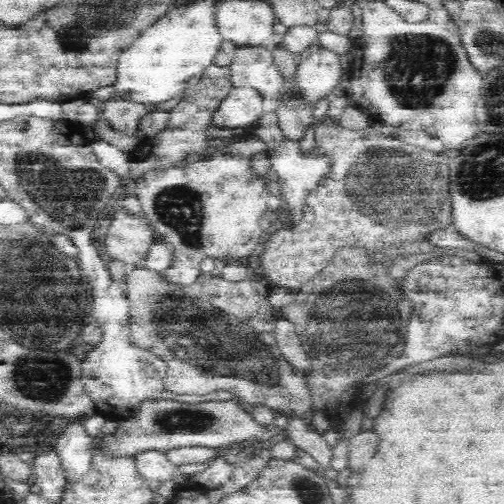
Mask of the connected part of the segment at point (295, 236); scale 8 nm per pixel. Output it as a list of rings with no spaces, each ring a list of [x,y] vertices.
[[[326,118],[324,122],[318,124],[315,127],[315,152],[321,154],[323,158],[329,162],[329,174],[326,175],[316,186],[312,189],[312,192],[306,198],[306,204],[308,204],[316,214],[314,218],[314,226],[312,230],[306,229],[305,231],[293,232],[290,230],[276,230],[268,237],[266,243],[266,250],[262,254],[262,267],[266,272],[266,280],[271,287],[282,287],[297,291],[302,288],[306,282],[312,280],[320,271],[323,271],[330,263],[333,262],[334,254],[337,250],[350,245],[360,245],[360,247],[366,248],[366,251],[372,256],[378,256],[378,252],[381,252],[381,248],[388,243],[399,243],[400,241],[420,241],[424,240],[426,234],[430,230],[436,230],[436,228],[446,228],[450,226],[451,222],[451,208],[450,197],[448,196],[448,162],[446,162],[446,156],[444,154],[432,154],[430,150],[412,150],[408,148],[406,144],[398,142],[394,136],[362,136],[362,130],[358,128],[342,128],[341,125],[334,122],[334,118]]]

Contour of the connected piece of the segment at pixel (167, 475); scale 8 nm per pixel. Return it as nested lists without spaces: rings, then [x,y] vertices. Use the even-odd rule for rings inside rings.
[[[146,450],[134,455],[134,457],[140,476],[148,483],[178,479],[178,466],[168,460],[166,453]]]

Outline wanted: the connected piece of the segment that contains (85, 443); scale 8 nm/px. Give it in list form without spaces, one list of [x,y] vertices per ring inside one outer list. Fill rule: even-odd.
[[[72,422],[64,425],[55,446],[66,482],[78,484],[86,478],[93,462],[91,438],[82,424]]]

